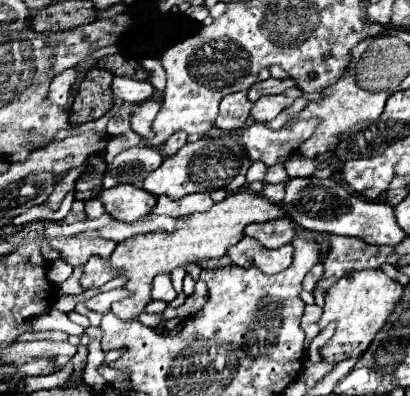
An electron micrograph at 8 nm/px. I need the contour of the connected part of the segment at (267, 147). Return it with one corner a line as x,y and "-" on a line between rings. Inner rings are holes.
300,121
290,129
272,131
262,123
254,123
240,133
240,145
248,159
264,161
268,167
284,163
290,153
312,135
316,121

